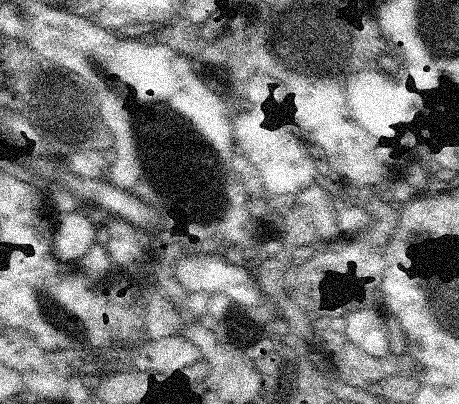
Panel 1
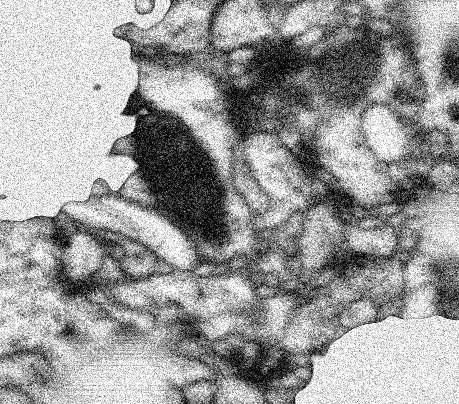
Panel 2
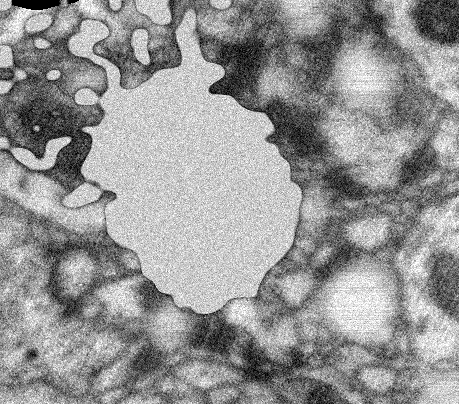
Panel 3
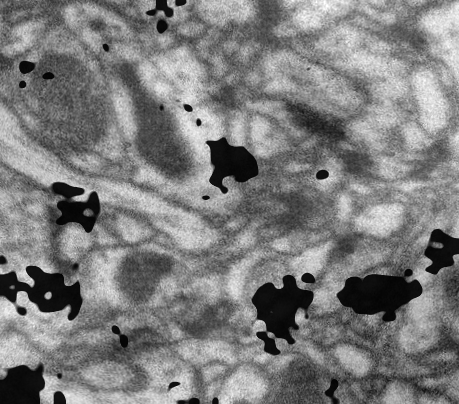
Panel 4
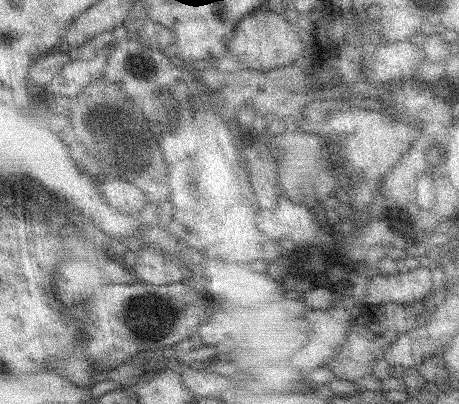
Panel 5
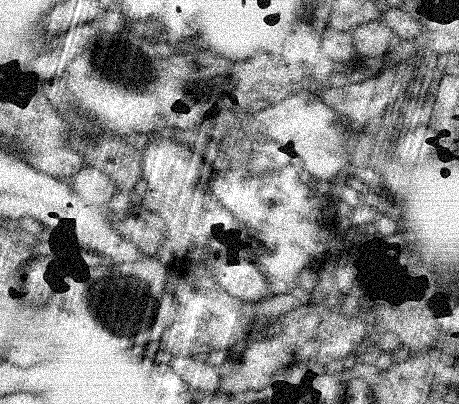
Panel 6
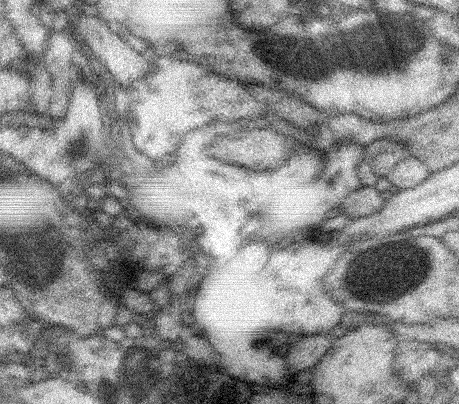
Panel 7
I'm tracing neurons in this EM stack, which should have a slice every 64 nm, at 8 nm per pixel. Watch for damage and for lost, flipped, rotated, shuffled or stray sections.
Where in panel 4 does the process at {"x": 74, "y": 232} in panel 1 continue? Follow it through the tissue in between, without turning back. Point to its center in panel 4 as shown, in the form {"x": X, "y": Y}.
{"x": 75, "y": 240}

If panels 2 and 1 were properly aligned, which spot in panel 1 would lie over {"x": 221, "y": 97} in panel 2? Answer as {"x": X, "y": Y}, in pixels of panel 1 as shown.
{"x": 205, "y": 78}

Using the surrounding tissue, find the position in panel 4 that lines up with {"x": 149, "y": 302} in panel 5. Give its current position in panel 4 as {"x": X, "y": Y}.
{"x": 130, "y": 261}

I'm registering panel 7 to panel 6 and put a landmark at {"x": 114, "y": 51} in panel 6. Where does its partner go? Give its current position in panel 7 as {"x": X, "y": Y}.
{"x": 396, "y": 30}

